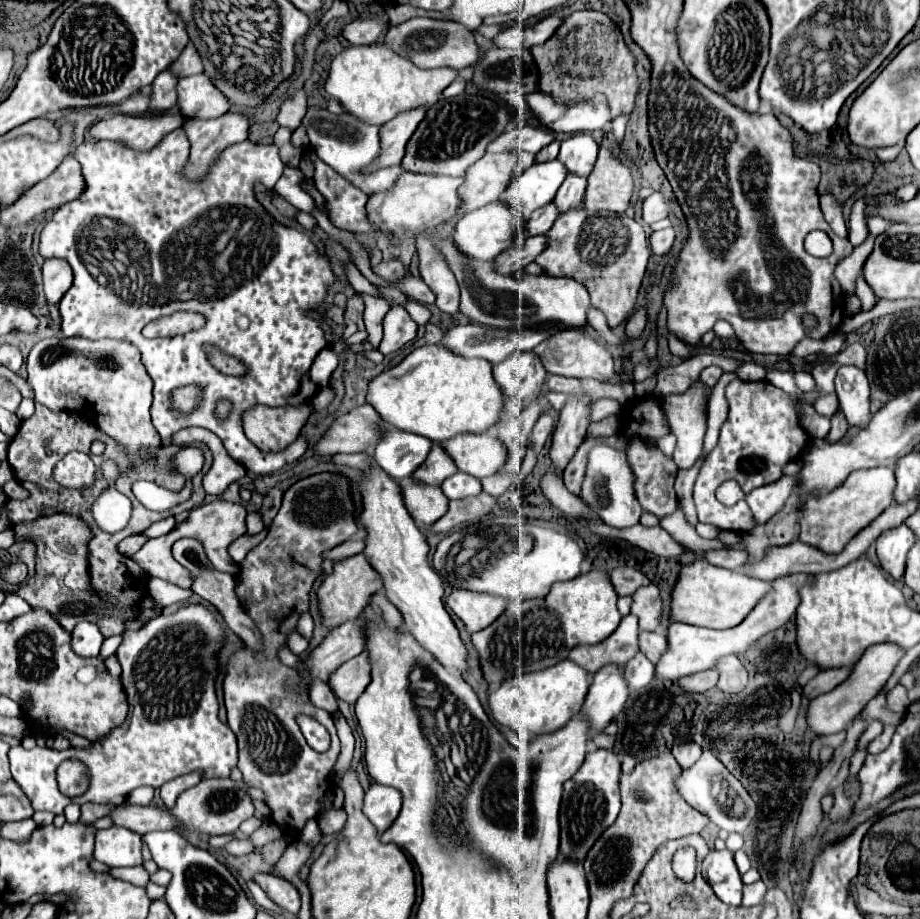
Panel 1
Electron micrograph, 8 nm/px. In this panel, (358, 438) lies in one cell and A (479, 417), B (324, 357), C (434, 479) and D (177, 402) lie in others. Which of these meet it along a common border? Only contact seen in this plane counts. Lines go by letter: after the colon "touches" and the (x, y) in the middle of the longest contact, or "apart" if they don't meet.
A: touches (376, 411)
B: apart
C: apart
D: apart

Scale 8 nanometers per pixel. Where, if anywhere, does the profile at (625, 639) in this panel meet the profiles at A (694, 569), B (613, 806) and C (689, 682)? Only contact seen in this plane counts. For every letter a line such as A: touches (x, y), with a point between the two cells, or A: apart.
A: apart
B: apart
C: apart

